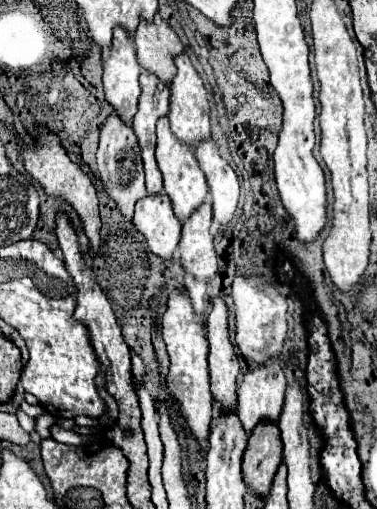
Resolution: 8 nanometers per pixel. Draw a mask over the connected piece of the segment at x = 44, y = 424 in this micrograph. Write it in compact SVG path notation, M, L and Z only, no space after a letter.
M42 413L42 415L38 415L36 419L36 433L42 437L42 439L46 439L46 437L50 437L50 425L54 423L54 417L50 417L50 413Z

